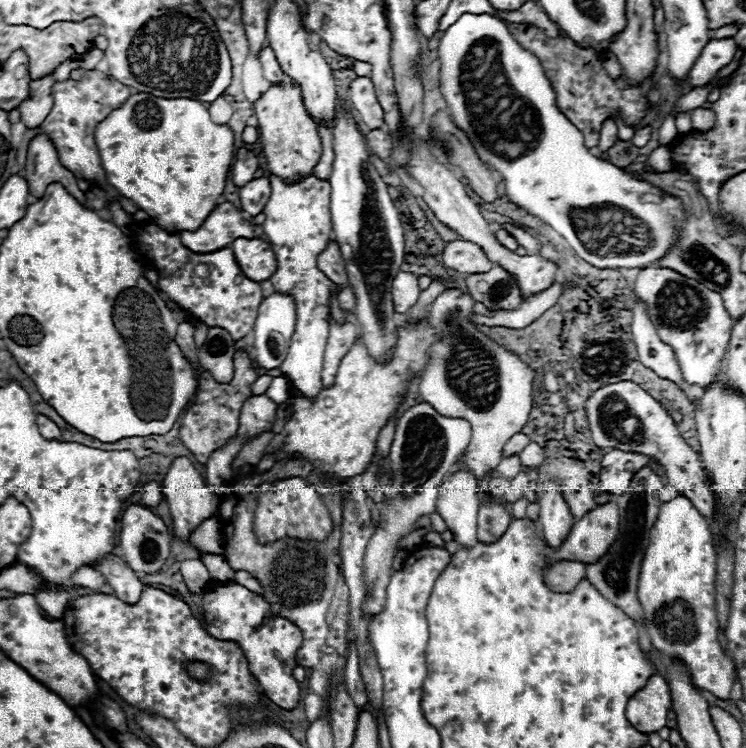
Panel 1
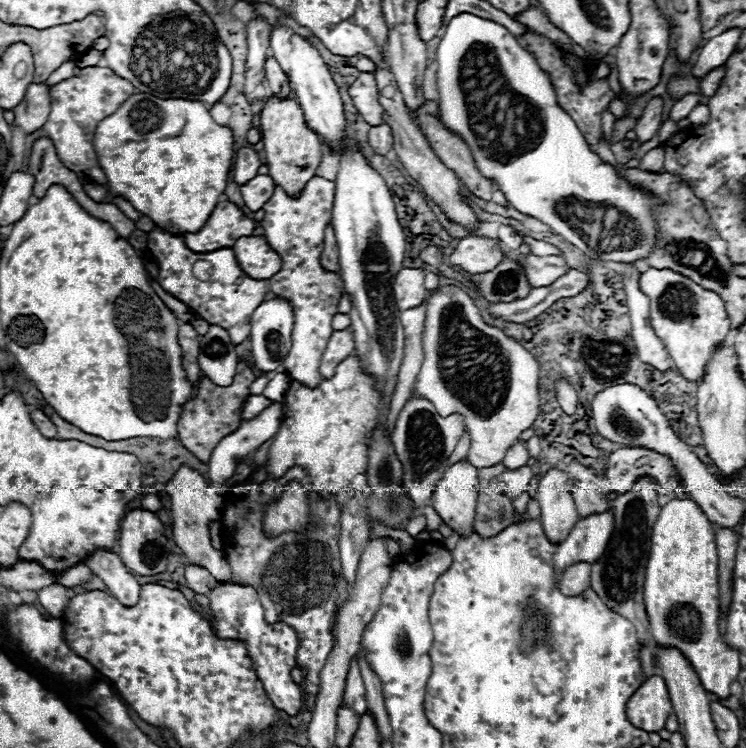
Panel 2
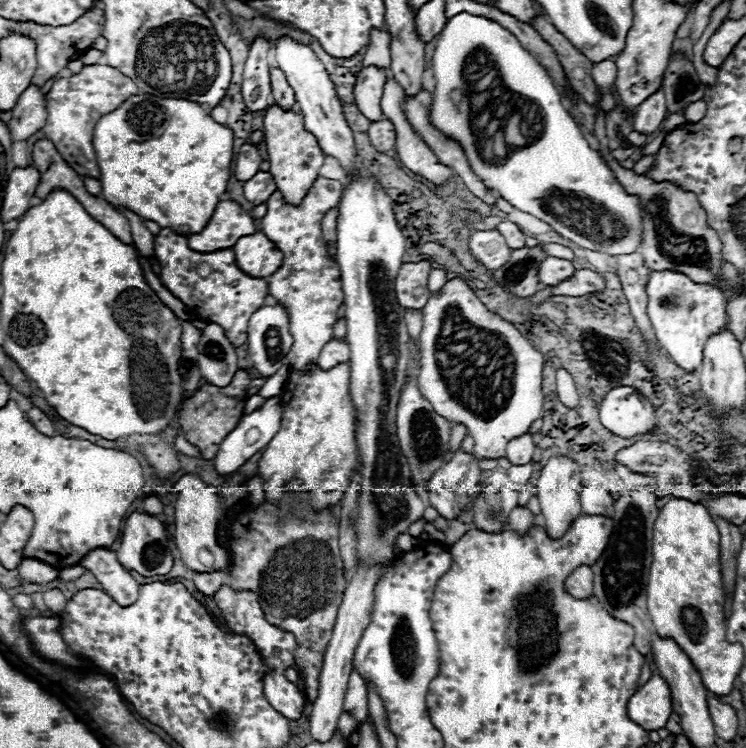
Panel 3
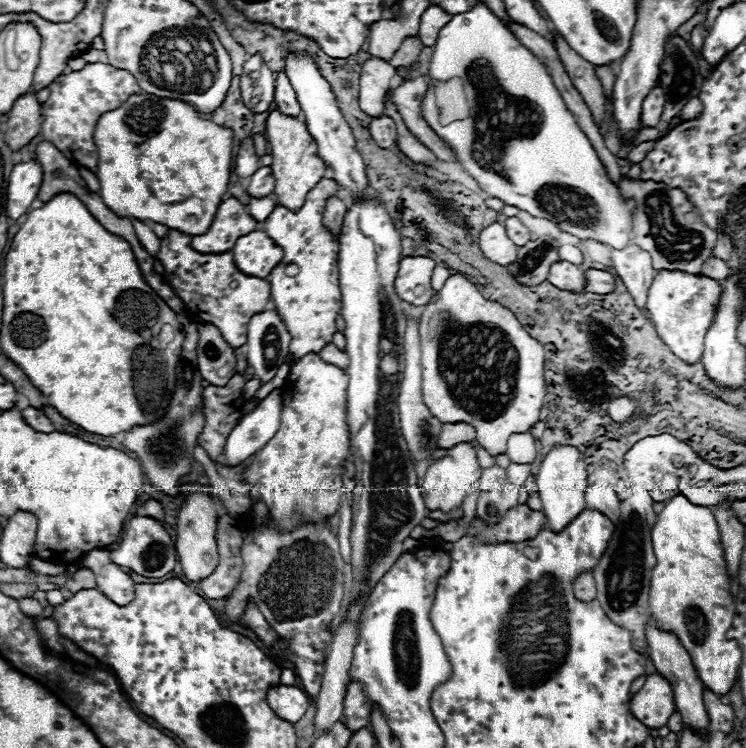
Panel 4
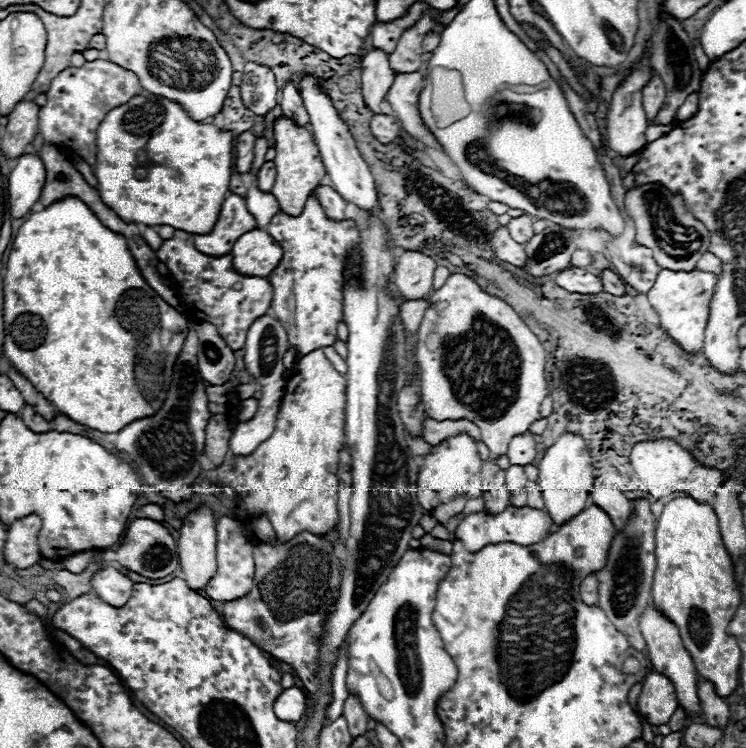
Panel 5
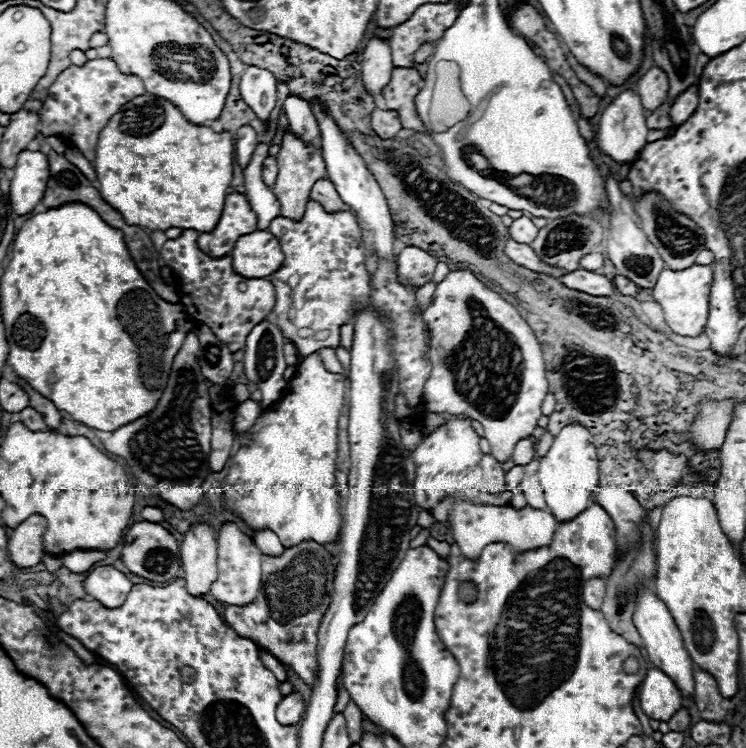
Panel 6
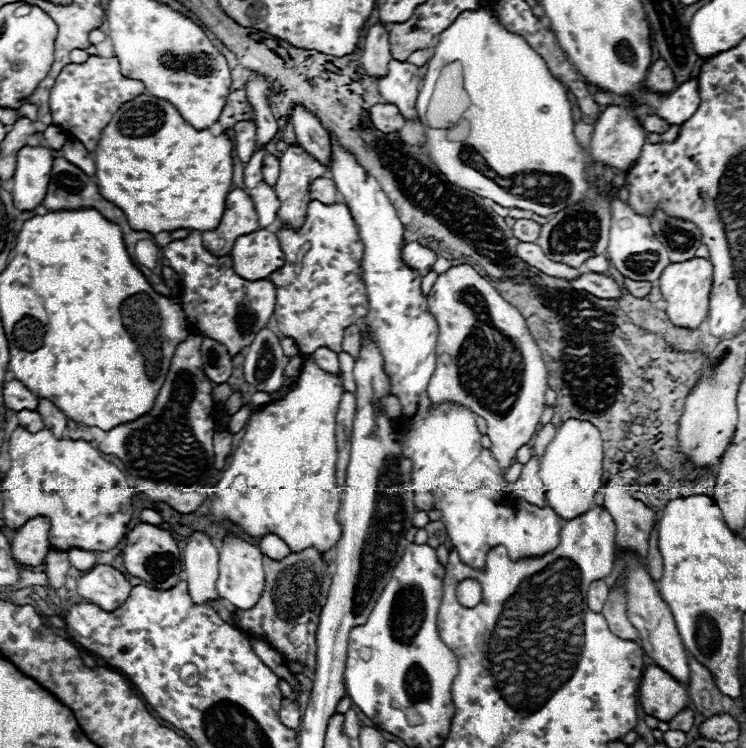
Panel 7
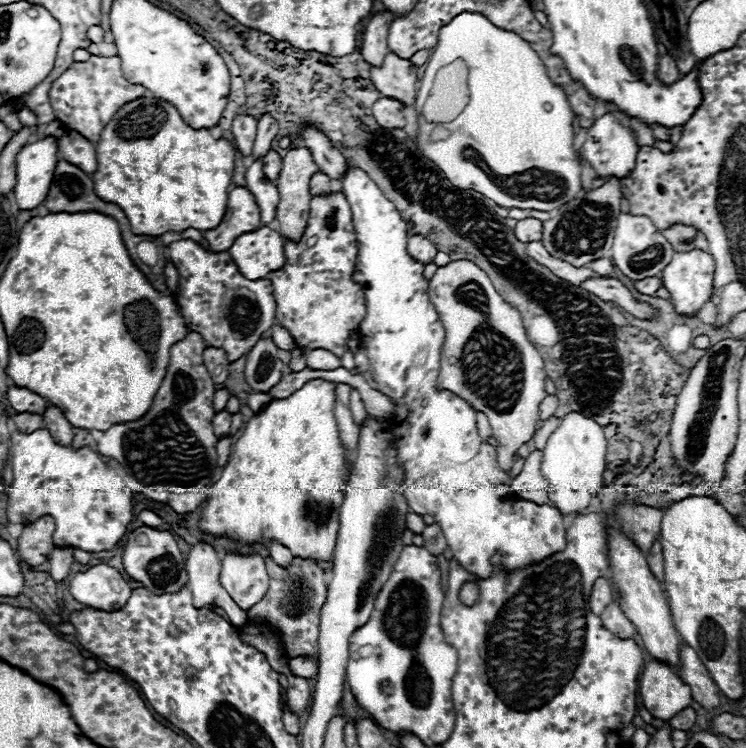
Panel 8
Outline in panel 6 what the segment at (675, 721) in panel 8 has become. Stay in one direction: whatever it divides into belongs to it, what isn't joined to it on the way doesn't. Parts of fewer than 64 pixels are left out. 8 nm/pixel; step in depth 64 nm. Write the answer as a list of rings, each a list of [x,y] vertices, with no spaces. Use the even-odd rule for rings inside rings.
[[[680,708],[670,720],[668,720],[668,726],[670,730],[680,730],[680,732],[686,732],[690,728],[690,712],[686,708]]]

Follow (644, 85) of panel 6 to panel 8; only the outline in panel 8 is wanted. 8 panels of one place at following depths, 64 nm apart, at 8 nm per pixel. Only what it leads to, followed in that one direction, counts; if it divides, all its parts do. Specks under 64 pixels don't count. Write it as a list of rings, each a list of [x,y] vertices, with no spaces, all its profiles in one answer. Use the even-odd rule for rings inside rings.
[[[664,54],[660,58],[660,68],[658,68],[658,76],[660,80],[664,80],[666,84],[672,84],[680,78],[680,70],[676,70],[676,60],[670,54]]]

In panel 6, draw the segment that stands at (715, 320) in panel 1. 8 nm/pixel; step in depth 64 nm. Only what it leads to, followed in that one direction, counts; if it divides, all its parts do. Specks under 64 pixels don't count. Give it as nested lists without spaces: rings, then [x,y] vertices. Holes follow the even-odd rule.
[[[692,264],[684,270],[670,270],[664,268],[660,272],[660,278],[654,286],[654,298],[664,308],[664,320],[670,326],[674,334],[680,336],[698,336],[708,318],[708,298],[710,298],[710,286],[712,286],[712,266]]]

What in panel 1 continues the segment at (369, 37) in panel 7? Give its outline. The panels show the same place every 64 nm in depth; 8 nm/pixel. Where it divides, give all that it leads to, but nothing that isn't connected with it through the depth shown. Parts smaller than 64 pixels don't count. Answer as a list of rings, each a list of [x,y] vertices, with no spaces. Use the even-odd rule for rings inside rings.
[[[358,76],[348,88],[348,98],[368,130],[376,130],[384,126],[384,110],[376,100],[376,92],[370,76]]]

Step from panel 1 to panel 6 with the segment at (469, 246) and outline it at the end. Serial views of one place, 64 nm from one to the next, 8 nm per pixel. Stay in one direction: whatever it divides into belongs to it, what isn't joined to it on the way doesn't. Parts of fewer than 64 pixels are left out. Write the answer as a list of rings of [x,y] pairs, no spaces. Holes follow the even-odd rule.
[[[510,240],[506,244],[506,254],[520,266],[526,266],[528,270],[534,270],[534,272],[542,272],[542,274],[548,274],[548,276],[554,276],[554,278],[560,278],[564,274],[568,274],[564,268],[558,268],[558,266],[548,266],[546,262],[542,262],[536,252],[528,246],[528,244],[520,244],[520,242],[514,242]]]

